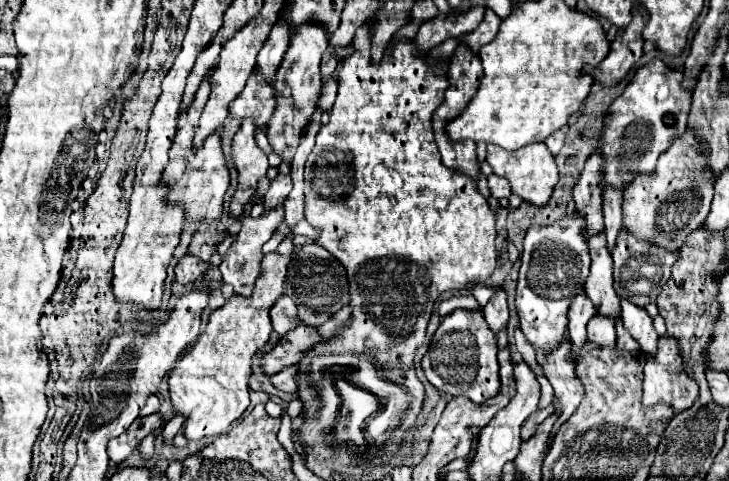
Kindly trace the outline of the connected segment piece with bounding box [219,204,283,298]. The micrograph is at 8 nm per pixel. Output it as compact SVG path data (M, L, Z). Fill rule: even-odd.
M249 204L249 208L245 210L245 216L241 218L241 224L243 224L243 226L241 226L241 232L237 234L237 240L231 244L231 248L227 250L227 254L225 254L225 258L223 258L223 262L221 262L221 266L219 266L219 270L221 270L221 274L223 274L223 280L233 286L235 294L247 296L247 298L253 294L255 278L257 278L259 272L261 272L261 266L259 266L259 264L261 264L261 258L263 258L261 246L271 238L275 226L277 226L279 220L283 218L283 208L273 208L273 212L267 212L267 214L259 216L259 218L251 218L251 216L249 216L249 210L251 210L251 204Z

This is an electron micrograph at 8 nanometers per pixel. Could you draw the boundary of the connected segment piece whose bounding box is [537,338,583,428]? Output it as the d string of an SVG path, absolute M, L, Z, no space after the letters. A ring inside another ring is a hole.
M563 338L557 352L537 352L537 362L555 390L553 414L557 414L555 428L559 428L583 400L583 388L575 376L575 360L569 352L569 340Z

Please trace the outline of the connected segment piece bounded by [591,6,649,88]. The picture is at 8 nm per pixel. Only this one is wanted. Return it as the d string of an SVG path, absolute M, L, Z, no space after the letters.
M637 6L633 12L631 26L627 30L619 30L617 38L611 42L611 52L607 54L607 58L591 70L595 82L599 82L605 88L611 88L617 86L627 76L627 72L643 54L641 32L647 20L649 20L647 12L641 6Z

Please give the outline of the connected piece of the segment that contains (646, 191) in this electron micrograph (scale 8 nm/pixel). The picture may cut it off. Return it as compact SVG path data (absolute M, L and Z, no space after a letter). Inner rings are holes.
M687 130L687 134L683 138L677 138L671 148L657 160L657 168L653 172L653 176L641 176L641 180L635 180L625 192L623 192L623 230L629 232L631 236L637 236L637 240L655 244L655 246L663 246L669 252L677 252L685 238L695 232L697 228L701 228L701 224L705 222L705 216L709 212L711 206L711 198L713 198L713 184L709 184L707 180L703 180L705 172L701 172L701 154L697 152L697 148L701 148L695 142L693 132Z

